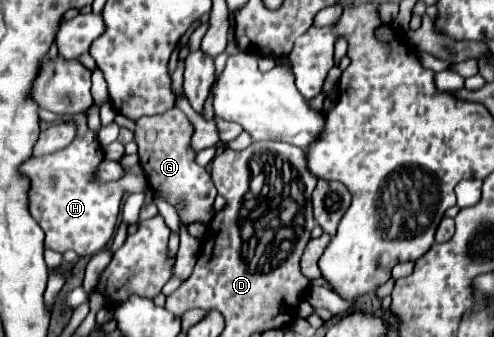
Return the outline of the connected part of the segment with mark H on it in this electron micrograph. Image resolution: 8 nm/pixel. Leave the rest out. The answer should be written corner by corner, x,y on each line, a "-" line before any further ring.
87,130
85,136
75,138
67,148
41,158
31,156
19,166
21,174
31,182
27,204
31,216
45,232
45,248
59,254
75,250
79,256
101,252
115,234
123,194
145,190
143,174
129,174
119,182
101,182
97,178
97,166
104,157
97,132

